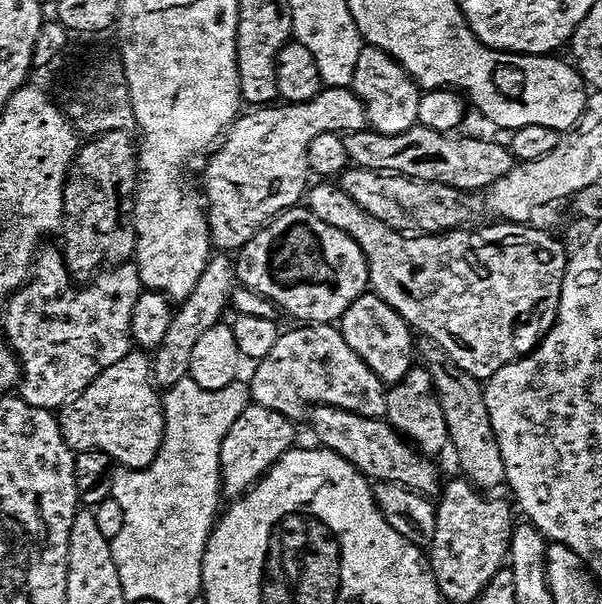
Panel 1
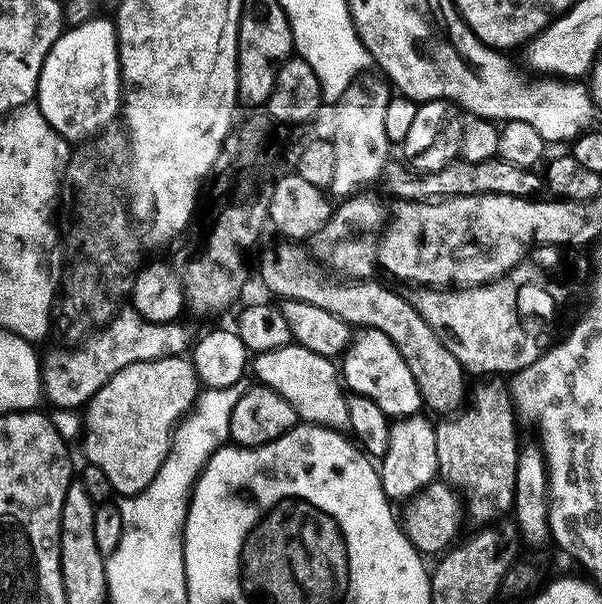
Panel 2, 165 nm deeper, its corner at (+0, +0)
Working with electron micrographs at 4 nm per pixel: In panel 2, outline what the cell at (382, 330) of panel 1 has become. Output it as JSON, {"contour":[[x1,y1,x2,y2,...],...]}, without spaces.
{"contour":[[357,327,351,333,348,347,342,353,343,360,343,383,349,389,352,387,357,395,370,398,384,411,385,416,403,418,417,415,421,411,422,401,418,386,414,382,414,374,410,374,402,354,398,354,394,342,390,342,390,338,382,334,382,330]]}

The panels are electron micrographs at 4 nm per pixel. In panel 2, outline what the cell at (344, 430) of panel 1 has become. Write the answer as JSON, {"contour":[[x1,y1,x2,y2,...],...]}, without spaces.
{"contour":[[293,342,282,346,278,350,255,353,250,368,251,371,256,371,256,376,260,379,257,381,263,387,273,388,278,394,282,394,282,398,286,398,286,402,290,402,290,406,294,406,297,417,301,421,310,424,321,424,324,428,344,430,350,424,348,419,348,396,338,379,337,365,335,368,332,364,335,363,331,359,324,357,322,354,314,354,314,350,306,350,306,346]]}

